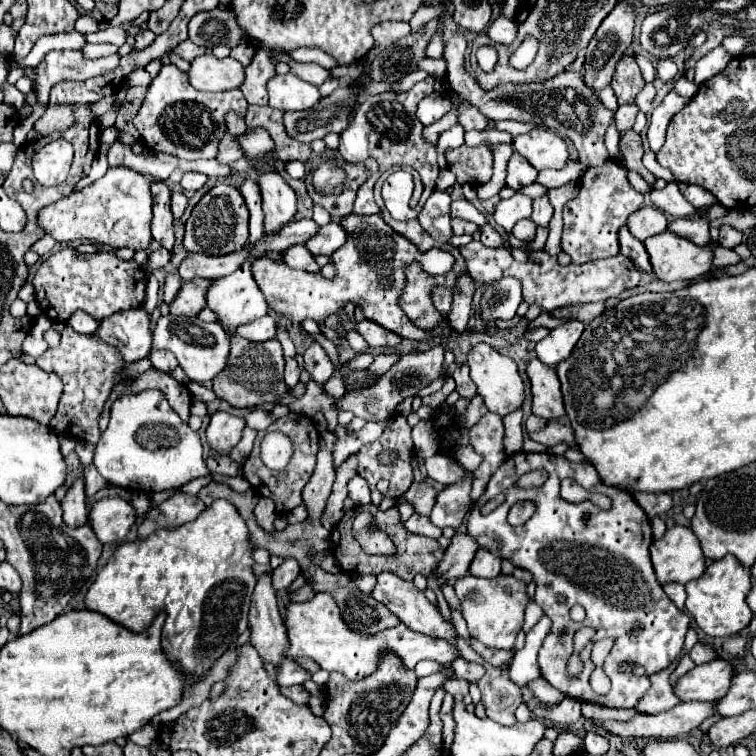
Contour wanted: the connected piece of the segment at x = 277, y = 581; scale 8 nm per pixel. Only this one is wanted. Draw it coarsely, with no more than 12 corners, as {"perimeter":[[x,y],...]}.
{"perimeter":[[293,558],[273,570],[273,590],[287,590],[299,574]]}

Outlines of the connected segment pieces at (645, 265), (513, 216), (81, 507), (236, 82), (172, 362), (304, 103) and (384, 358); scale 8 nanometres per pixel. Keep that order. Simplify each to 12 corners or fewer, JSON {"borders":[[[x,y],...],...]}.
{"borders":[[[621,228],[621,254],[651,274],[649,254],[627,228]],[[515,194],[499,200],[495,224],[512,231],[517,220],[531,216],[531,198]],[[83,480],[73,482],[63,502],[69,528],[87,524]],[[197,56],[189,82],[201,92],[241,88],[245,68],[233,58]],[[151,350],[149,360],[157,370],[173,372],[177,358],[169,350]],[[293,74],[267,82],[269,106],[309,110],[321,98],[315,86]],[[397,354],[375,356],[367,370],[373,370],[373,378],[383,374],[395,360]]]}

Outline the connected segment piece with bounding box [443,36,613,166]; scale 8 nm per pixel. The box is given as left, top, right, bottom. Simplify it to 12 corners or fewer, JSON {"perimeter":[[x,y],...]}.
{"perimeter":[[467,40],[445,44],[447,84],[489,120],[565,132],[579,162],[609,160],[613,114],[569,70],[545,82],[481,90],[463,66]]}

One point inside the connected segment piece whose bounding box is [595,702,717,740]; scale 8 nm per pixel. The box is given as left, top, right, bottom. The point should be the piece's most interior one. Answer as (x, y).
(683, 718)

